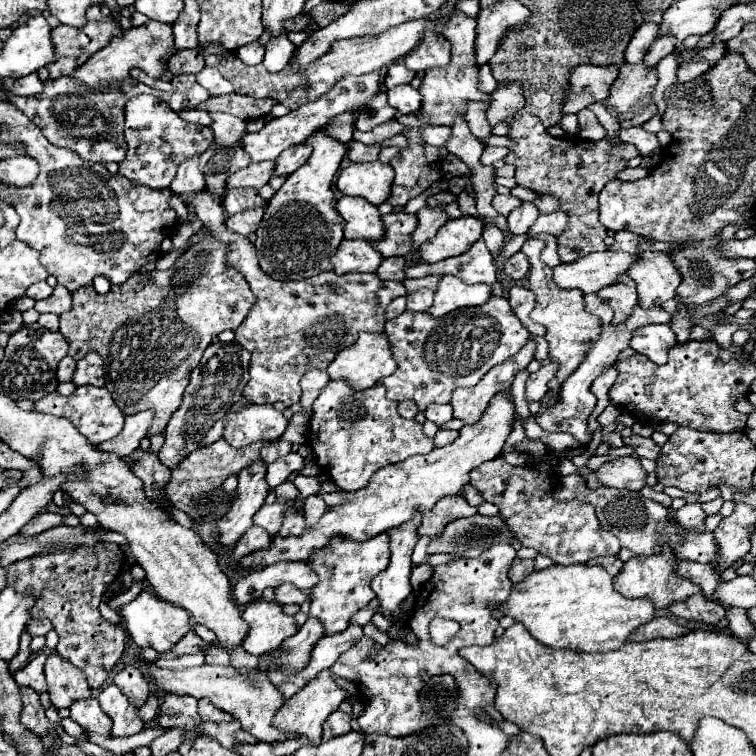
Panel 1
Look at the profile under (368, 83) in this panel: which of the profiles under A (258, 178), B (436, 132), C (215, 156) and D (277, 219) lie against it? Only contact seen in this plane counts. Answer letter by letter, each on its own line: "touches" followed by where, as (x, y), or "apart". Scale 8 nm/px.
A: touches (262, 160)
B: apart
C: touches (245, 149)
D: touches (314, 130)

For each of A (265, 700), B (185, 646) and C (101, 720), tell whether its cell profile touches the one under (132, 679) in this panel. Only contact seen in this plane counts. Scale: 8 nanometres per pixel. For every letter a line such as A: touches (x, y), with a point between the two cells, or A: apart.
A: touches (145, 674)
B: apart
C: apart

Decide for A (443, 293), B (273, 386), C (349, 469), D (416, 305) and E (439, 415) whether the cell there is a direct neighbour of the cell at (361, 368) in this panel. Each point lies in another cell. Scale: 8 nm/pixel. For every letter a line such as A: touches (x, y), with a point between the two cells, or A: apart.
A: apart
B: touches (353, 343)
C: touches (352, 385)
D: apart
E: apart

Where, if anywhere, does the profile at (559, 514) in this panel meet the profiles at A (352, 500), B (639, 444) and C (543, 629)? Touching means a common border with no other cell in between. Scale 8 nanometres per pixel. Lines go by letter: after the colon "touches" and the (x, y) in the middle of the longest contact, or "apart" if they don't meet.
A: touches (478, 466)
B: apart
C: touches (569, 564)

